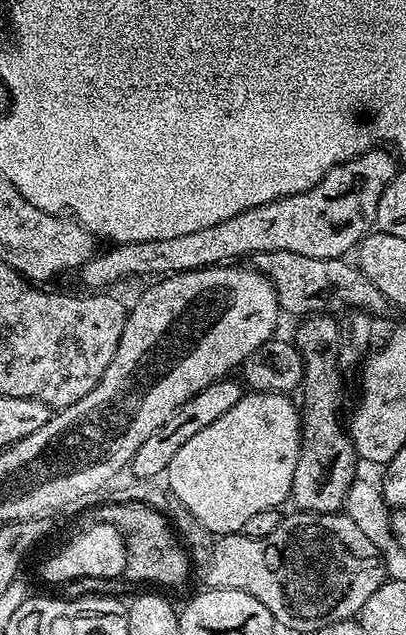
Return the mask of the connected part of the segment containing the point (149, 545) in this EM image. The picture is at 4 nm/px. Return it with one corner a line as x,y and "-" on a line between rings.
106,503
103,507
90,507
78,515
79,528
91,527
97,523
111,523
120,529
126,538
125,578
134,583
155,583
155,588
178,587
190,575
190,559
182,548
176,532
170,523
154,507
142,503

